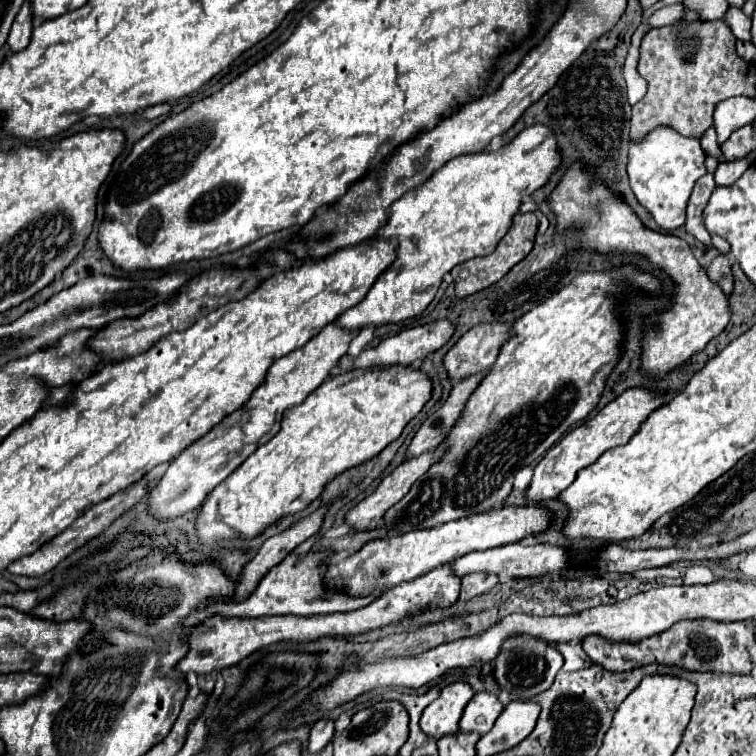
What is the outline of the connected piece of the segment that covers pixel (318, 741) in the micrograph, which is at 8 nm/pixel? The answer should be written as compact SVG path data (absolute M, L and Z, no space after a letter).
M322 718L318 720L312 730L310 730L310 740L308 740L308 750L310 752L320 752L334 736L334 720Z

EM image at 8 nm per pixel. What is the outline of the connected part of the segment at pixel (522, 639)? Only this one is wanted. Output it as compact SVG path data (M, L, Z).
M516 634L512 638L506 638L506 642L502 644L498 658L494 658L492 662L492 676L500 686L500 690L508 690L514 698L530 700L552 686L554 676L562 668L562 664L564 664L564 658L554 646L546 644L540 638Z

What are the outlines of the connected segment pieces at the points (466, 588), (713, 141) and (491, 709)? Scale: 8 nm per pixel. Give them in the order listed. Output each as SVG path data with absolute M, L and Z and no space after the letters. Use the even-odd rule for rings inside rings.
M474 572L474 574L466 574L466 578L462 578L462 590L460 590L460 600L470 600L478 594L484 594L488 590L492 590L498 582L496 574L484 574L484 572Z
M714 127L709 128L704 136L701 138L701 147L708 155L716 157L719 162L725 162L725 158L722 156L722 152L717 143L717 134Z
M478 692L474 694L474 698L468 702L462 720L460 720L460 728L466 732L480 732L486 734L496 718L500 716L500 712L504 710L502 702L498 700L496 694L492 692Z

